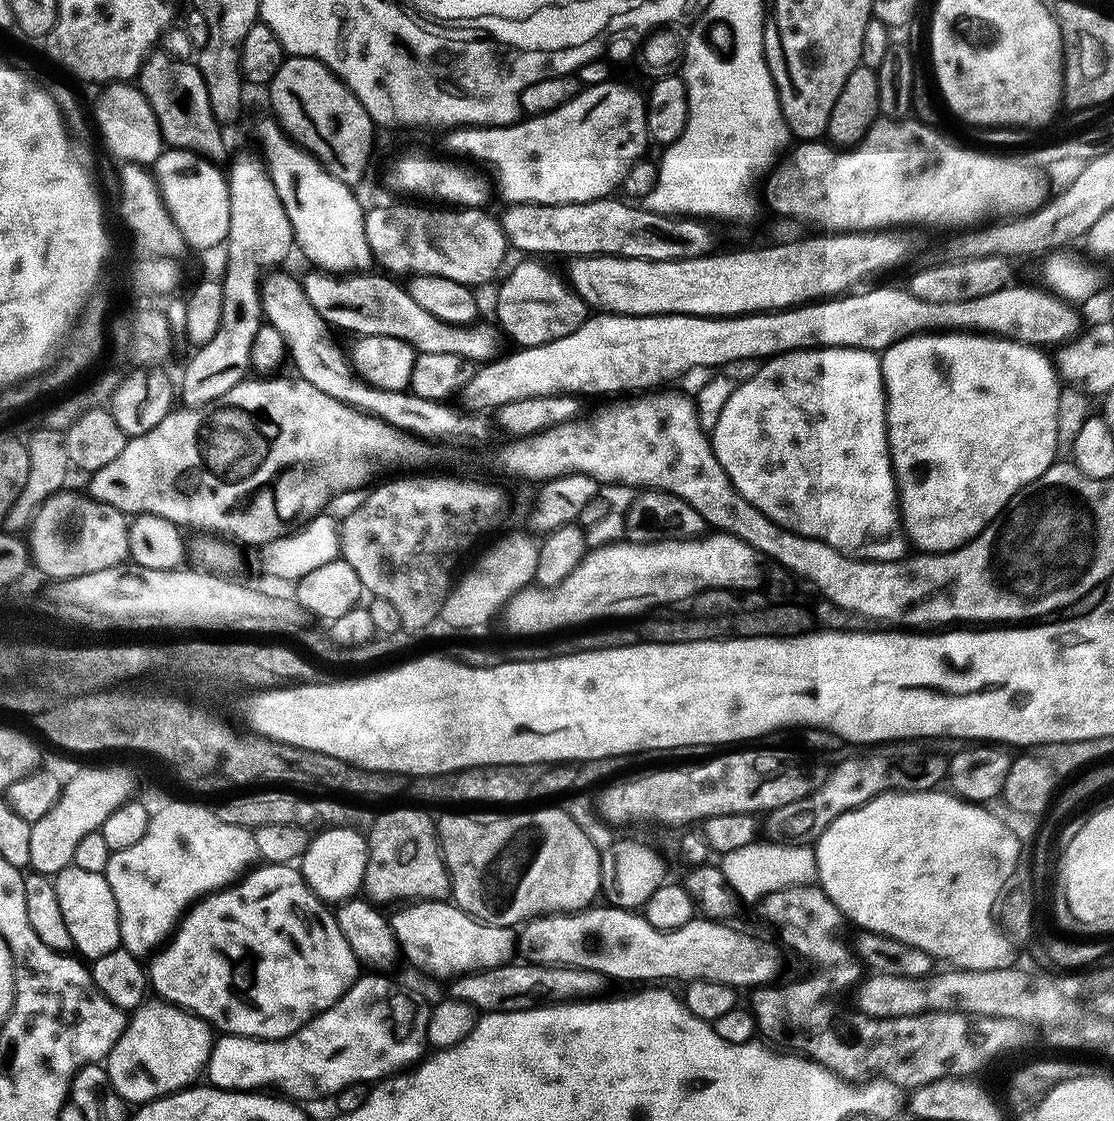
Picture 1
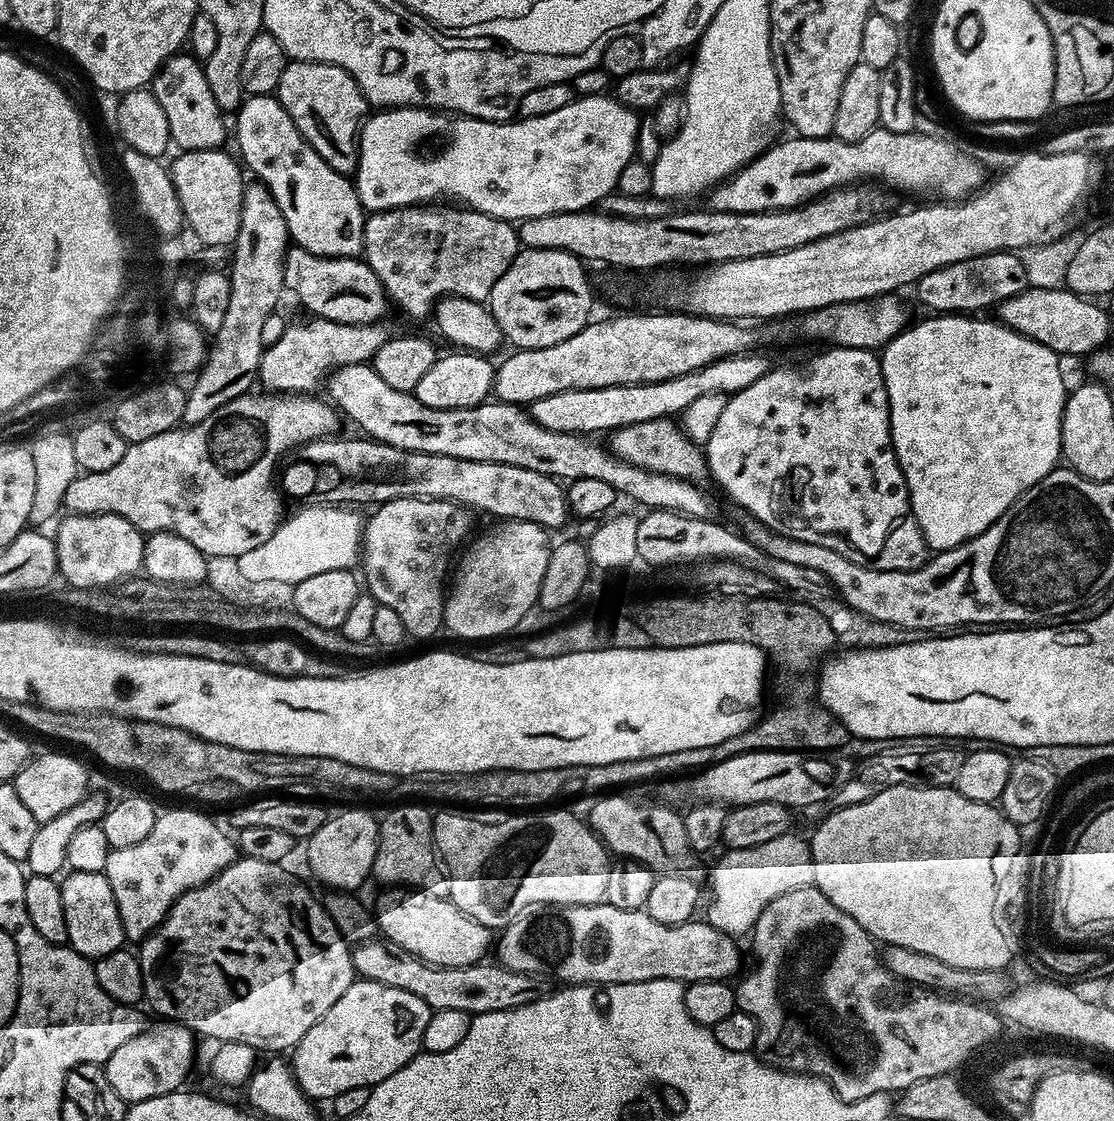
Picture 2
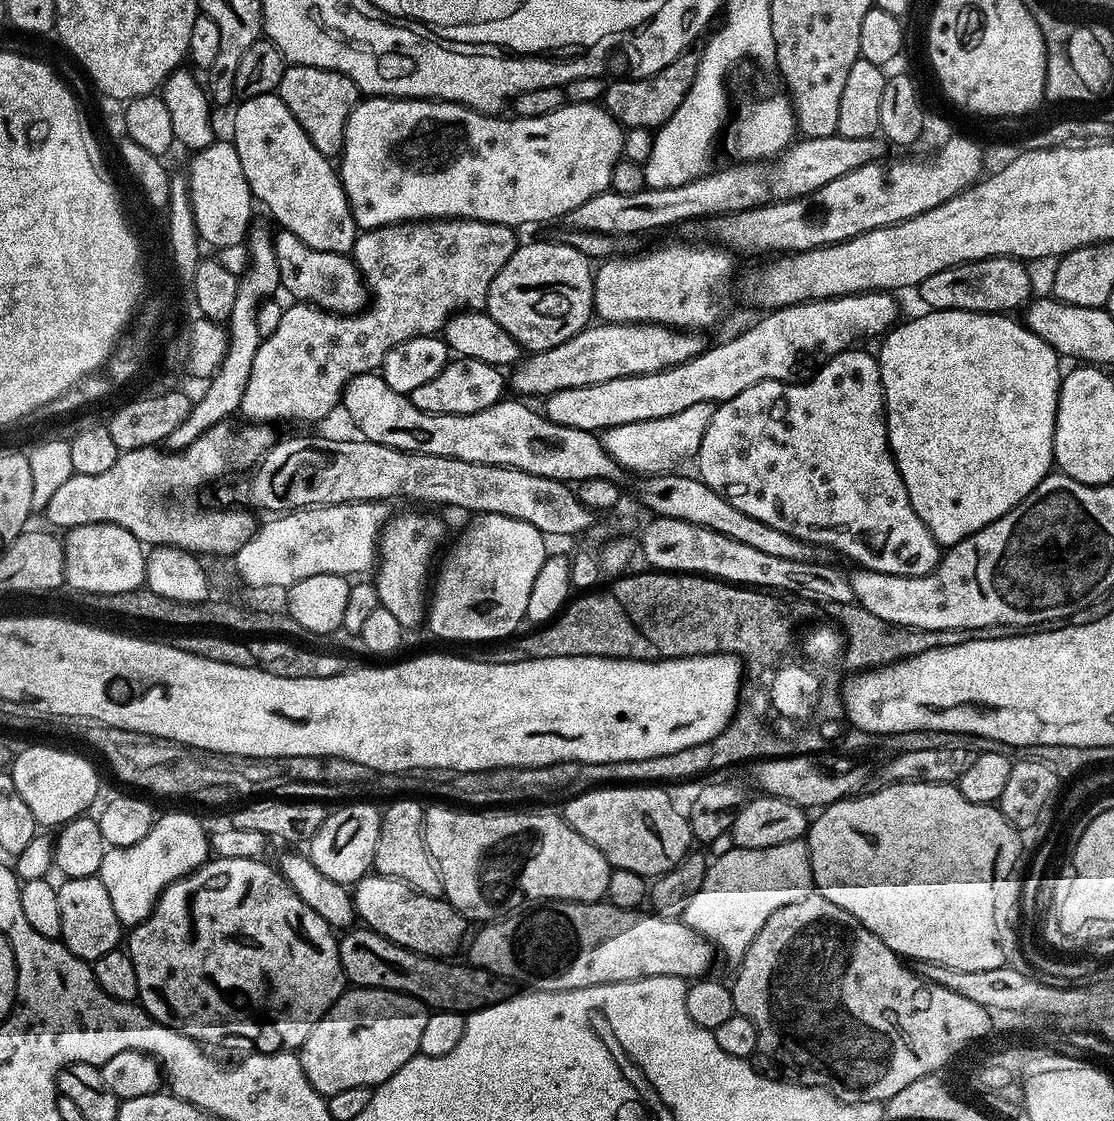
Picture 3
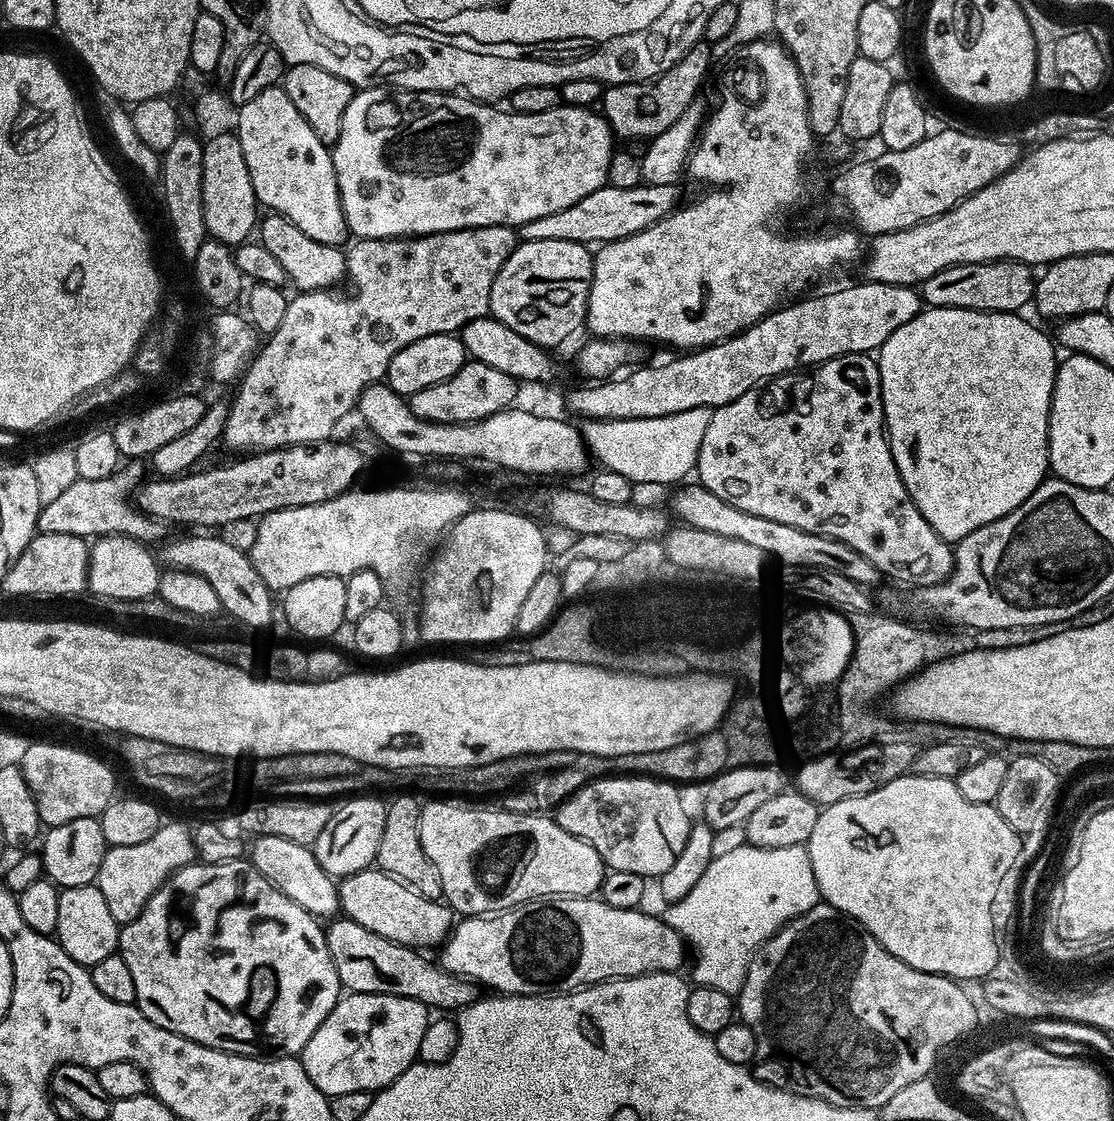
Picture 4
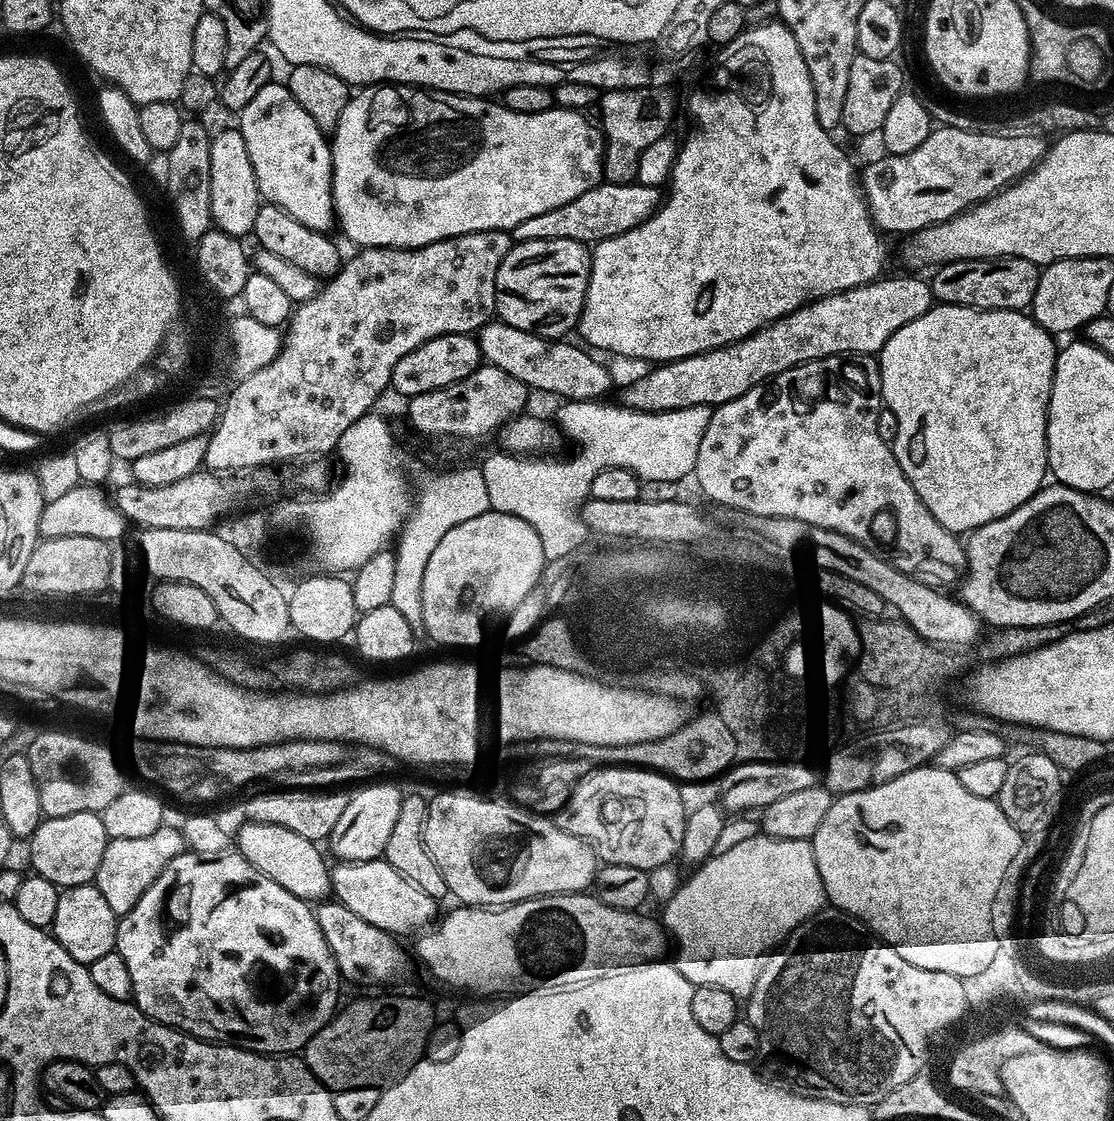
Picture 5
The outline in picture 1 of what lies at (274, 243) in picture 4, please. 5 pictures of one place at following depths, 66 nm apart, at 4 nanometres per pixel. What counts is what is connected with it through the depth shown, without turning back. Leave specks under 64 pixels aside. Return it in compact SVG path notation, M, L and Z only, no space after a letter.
M312 270L302 276L302 283L314 309L318 310L321 318L335 328L345 328L348 332L357 332L357 337L363 336L389 336L390 338L402 338L406 343L412 345L417 353L429 352L430 354L458 354L464 360L473 362L487 362L493 359L496 348L496 336L487 332L481 326L463 326L442 322L442 318L434 318L430 310L422 310L418 302L414 302L411 291L407 287L395 284L397 282L391 275L381 274L376 270L352 270L347 274L337 274L331 270Z

